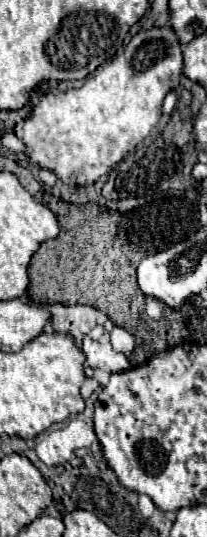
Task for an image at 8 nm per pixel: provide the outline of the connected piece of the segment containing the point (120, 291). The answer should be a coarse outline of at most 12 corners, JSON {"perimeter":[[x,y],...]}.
{"perimeter":[[51,204],[59,236],[29,262],[35,304],[87,304],[153,356],[123,214]]}

